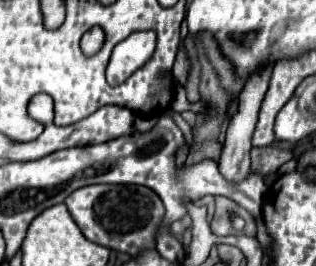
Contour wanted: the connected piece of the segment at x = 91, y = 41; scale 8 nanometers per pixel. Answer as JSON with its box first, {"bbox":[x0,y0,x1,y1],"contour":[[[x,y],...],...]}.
{"bbox":[81,26,105,56],"contour":[[[93,26],[89,32],[83,34],[81,38],[81,50],[85,56],[93,56],[97,54],[99,48],[103,48],[103,40],[105,40],[105,32],[101,26]]]}

